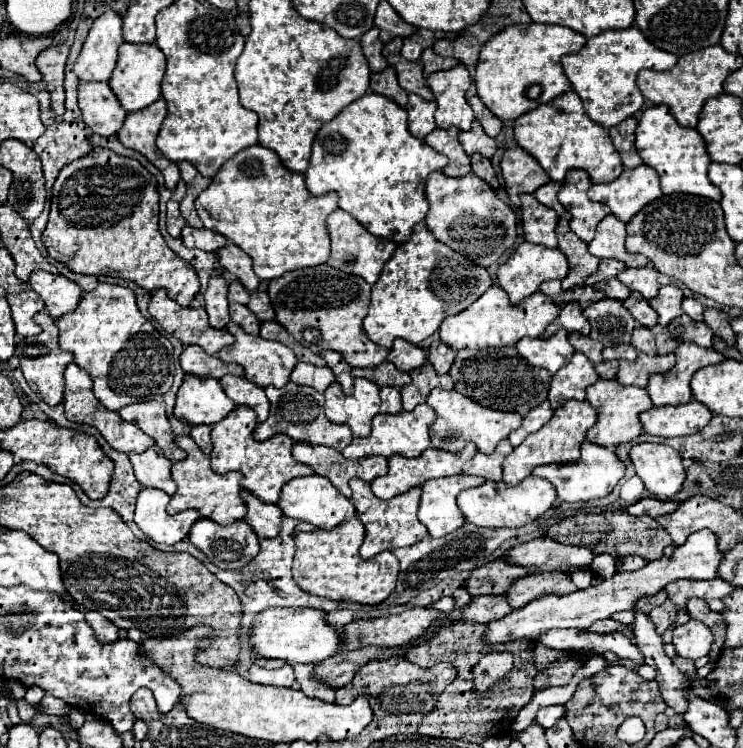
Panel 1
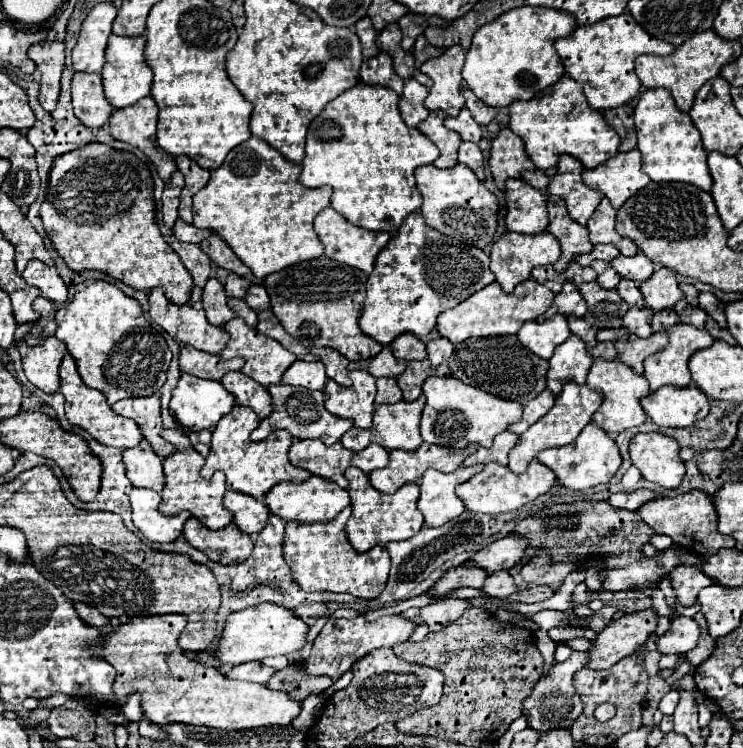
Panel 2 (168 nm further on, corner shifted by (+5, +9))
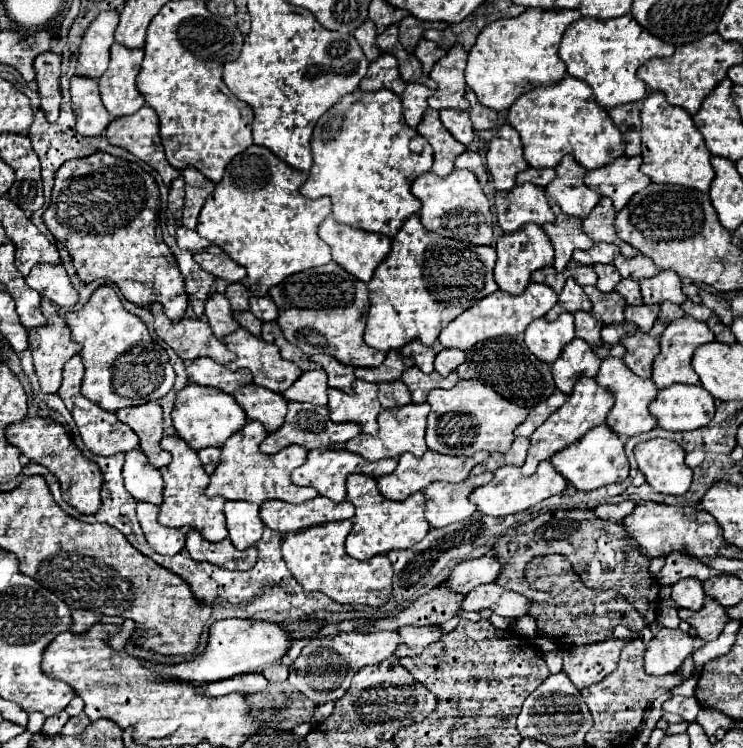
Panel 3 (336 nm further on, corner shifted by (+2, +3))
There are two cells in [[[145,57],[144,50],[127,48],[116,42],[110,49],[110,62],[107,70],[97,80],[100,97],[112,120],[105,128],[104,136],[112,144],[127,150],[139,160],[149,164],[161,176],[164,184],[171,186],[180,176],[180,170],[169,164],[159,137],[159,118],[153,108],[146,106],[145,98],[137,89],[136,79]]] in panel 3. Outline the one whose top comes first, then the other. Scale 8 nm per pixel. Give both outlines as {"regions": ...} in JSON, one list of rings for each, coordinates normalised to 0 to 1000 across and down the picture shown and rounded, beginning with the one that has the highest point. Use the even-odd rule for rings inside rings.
{"regions":[[[[156,55],[151,59],[145,91],[131,107],[136,134],[151,159],[179,152],[197,140],[183,112],[194,76],[191,66],[171,64]]],[[[195,140],[179,152],[151,159],[144,167],[144,171],[141,171],[140,182],[151,195],[163,197],[175,206],[179,206],[179,209],[183,209],[183,211],[187,211],[187,214],[201,219],[203,225],[214,231],[222,247],[229,250],[231,243],[242,235],[242,227],[234,225],[231,219],[227,219],[225,215],[214,183],[214,158],[209,147],[202,144],[202,142]]]]}

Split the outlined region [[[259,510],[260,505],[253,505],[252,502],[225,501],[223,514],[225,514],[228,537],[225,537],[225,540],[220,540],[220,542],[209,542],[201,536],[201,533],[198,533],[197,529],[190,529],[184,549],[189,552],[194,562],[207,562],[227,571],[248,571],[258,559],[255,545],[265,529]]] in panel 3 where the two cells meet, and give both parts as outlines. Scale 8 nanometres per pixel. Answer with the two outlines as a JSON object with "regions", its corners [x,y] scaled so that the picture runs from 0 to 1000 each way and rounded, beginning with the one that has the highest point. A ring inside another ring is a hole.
{"regions":[[[[303,670],[300,687],[303,687],[307,719],[319,735],[343,731],[354,715],[357,701],[351,695],[350,675],[339,671]]],[[[256,707],[253,711],[248,734],[254,738],[261,751],[279,751],[306,763],[334,763],[343,755],[345,747],[347,747],[343,731],[319,735],[307,718],[303,718],[303,722],[296,722],[296,725],[281,725],[281,722],[271,717],[271,713],[266,713],[265,707]]]]}

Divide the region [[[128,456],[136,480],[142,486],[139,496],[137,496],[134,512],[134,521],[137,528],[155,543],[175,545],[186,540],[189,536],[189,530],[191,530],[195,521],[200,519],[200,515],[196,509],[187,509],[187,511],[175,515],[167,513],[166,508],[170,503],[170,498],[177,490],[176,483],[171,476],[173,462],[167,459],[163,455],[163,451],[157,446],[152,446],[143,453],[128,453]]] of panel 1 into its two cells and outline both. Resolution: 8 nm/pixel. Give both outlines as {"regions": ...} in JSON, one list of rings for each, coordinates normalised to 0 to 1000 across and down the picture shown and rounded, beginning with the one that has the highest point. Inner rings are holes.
{"regions":[[[[211,596],[192,606],[172,606],[183,642],[191,652],[207,652],[221,656],[230,666],[238,655],[230,636],[230,618]]],[[[191,652],[183,668],[180,697],[203,723],[236,729],[253,719],[269,689],[264,680],[229,689],[223,682],[227,672],[229,664],[221,656]]]]}

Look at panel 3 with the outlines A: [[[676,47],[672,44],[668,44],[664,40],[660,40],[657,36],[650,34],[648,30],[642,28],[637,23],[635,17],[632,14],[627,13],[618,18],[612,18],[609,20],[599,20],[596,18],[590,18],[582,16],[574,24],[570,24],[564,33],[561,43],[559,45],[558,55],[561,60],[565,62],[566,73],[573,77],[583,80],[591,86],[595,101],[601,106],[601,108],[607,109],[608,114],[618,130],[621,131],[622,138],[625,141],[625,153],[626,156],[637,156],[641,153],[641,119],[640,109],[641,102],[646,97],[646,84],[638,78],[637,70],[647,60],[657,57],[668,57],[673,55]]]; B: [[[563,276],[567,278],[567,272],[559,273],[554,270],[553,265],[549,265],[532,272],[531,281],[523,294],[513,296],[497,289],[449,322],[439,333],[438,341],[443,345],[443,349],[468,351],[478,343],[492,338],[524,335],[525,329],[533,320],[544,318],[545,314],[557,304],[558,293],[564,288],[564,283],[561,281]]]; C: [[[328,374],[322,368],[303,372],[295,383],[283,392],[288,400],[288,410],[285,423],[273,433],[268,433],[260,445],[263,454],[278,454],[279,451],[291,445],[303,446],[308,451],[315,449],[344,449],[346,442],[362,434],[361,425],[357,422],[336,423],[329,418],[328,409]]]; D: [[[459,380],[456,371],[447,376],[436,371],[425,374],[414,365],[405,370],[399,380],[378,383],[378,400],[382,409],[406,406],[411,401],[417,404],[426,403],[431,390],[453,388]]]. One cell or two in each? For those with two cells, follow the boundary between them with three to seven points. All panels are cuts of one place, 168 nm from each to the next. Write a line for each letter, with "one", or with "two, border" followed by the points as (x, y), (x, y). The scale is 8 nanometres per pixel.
A: two, border (640, 104), (637, 102), (627, 102), (611, 107), (608, 110)
B: two, border (531, 281), (546, 283), (557, 293)
C: two, border (288, 402), (309, 402), (325, 406)
D: two, border (399, 379), (410, 391), (412, 400)

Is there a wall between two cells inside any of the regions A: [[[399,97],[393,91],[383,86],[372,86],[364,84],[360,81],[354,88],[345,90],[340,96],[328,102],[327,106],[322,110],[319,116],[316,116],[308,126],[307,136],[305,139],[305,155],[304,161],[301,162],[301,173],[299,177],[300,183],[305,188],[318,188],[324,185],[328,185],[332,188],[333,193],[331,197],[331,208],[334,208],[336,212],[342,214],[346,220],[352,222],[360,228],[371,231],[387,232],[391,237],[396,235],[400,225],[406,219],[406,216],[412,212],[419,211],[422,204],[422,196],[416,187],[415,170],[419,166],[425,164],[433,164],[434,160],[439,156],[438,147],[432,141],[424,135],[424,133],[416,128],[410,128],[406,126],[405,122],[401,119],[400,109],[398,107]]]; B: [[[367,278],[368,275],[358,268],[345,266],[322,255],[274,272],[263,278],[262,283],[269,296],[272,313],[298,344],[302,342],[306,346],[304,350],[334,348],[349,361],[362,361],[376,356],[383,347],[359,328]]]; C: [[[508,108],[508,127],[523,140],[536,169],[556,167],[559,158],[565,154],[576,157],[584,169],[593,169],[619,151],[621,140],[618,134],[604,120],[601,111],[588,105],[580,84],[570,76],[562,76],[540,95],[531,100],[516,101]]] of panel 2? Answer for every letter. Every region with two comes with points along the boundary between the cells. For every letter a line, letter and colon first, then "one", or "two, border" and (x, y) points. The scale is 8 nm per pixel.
A: one
B: one
C: one

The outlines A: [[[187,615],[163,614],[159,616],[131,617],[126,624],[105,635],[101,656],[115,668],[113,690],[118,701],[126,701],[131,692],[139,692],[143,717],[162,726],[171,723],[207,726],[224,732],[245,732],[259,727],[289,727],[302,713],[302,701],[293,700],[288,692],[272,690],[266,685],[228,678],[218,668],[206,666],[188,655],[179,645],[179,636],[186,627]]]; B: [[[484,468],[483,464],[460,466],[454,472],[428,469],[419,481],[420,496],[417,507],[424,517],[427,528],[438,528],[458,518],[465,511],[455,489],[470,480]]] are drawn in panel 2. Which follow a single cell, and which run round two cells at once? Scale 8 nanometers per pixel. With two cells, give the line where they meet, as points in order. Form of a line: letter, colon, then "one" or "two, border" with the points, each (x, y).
A: one
B: one

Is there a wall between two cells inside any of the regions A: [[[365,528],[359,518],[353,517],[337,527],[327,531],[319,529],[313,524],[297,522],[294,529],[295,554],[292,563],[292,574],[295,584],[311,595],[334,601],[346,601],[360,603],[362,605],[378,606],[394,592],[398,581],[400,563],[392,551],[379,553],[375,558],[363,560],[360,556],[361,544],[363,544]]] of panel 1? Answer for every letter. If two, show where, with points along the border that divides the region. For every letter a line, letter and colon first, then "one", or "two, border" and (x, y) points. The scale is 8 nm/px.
A: one

